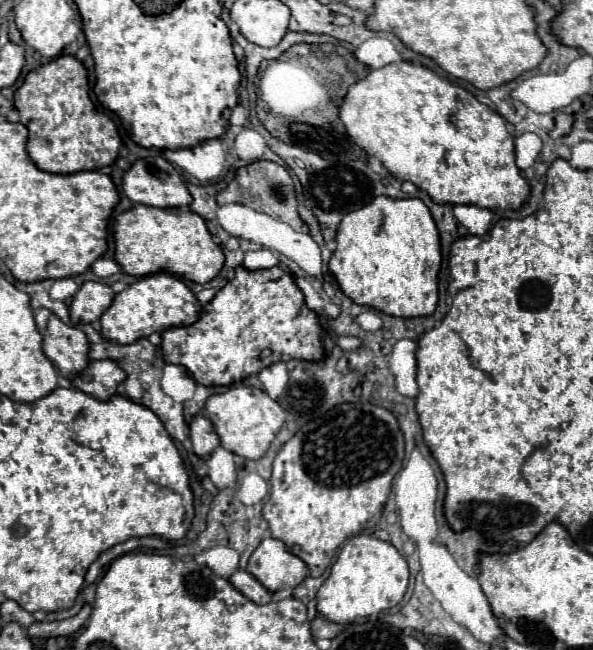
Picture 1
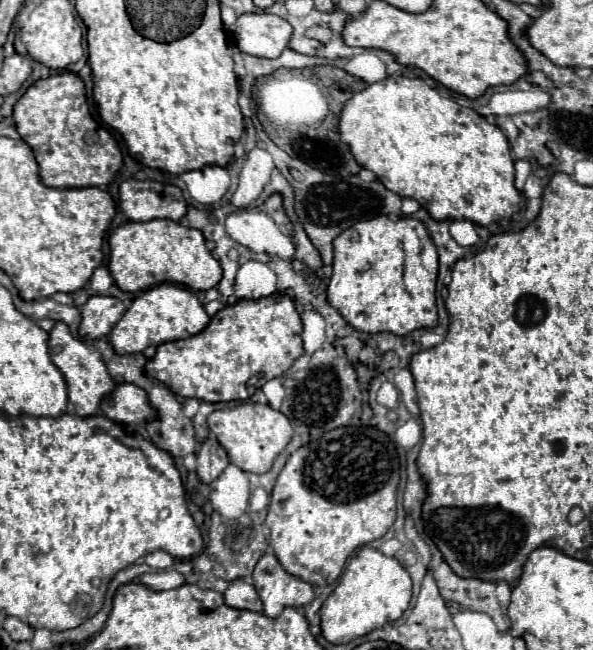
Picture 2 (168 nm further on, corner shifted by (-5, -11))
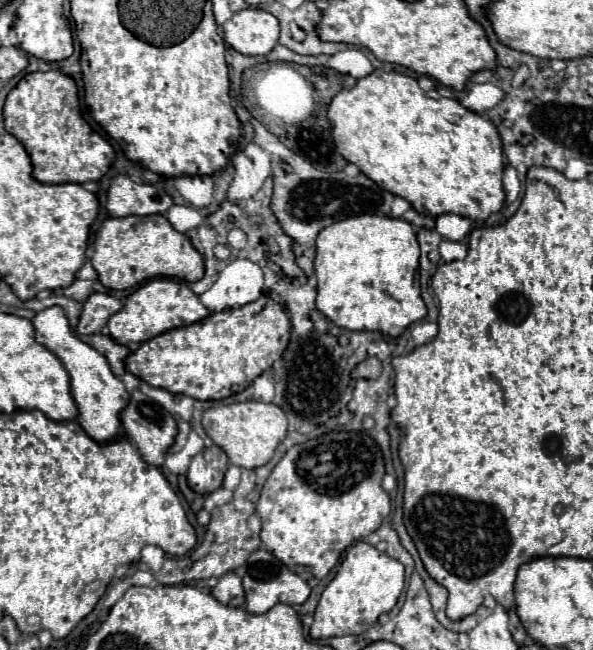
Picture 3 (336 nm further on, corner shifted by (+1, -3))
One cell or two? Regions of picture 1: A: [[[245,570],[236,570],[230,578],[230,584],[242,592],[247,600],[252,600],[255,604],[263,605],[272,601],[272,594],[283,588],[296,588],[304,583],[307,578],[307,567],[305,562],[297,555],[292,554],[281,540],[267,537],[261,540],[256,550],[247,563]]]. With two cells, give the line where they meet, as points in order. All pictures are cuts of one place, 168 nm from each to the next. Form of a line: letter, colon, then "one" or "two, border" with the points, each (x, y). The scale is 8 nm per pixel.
A: two, border (245, 569), (258, 581), (271, 594)

